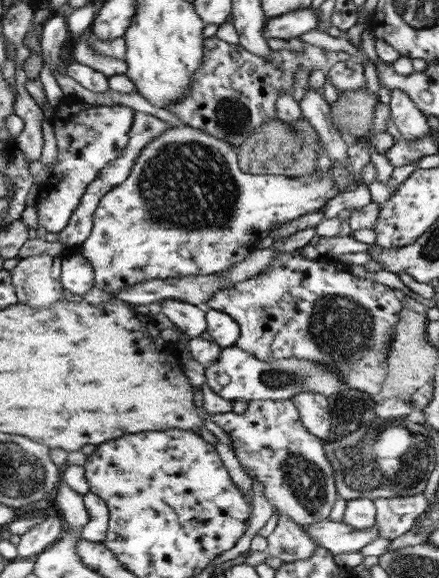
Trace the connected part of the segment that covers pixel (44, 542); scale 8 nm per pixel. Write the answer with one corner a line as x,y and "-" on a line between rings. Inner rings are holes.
59,511
54,516
46,518
43,522
34,525
26,533
16,546
18,557
37,558
44,553
52,544
62,537
62,513

